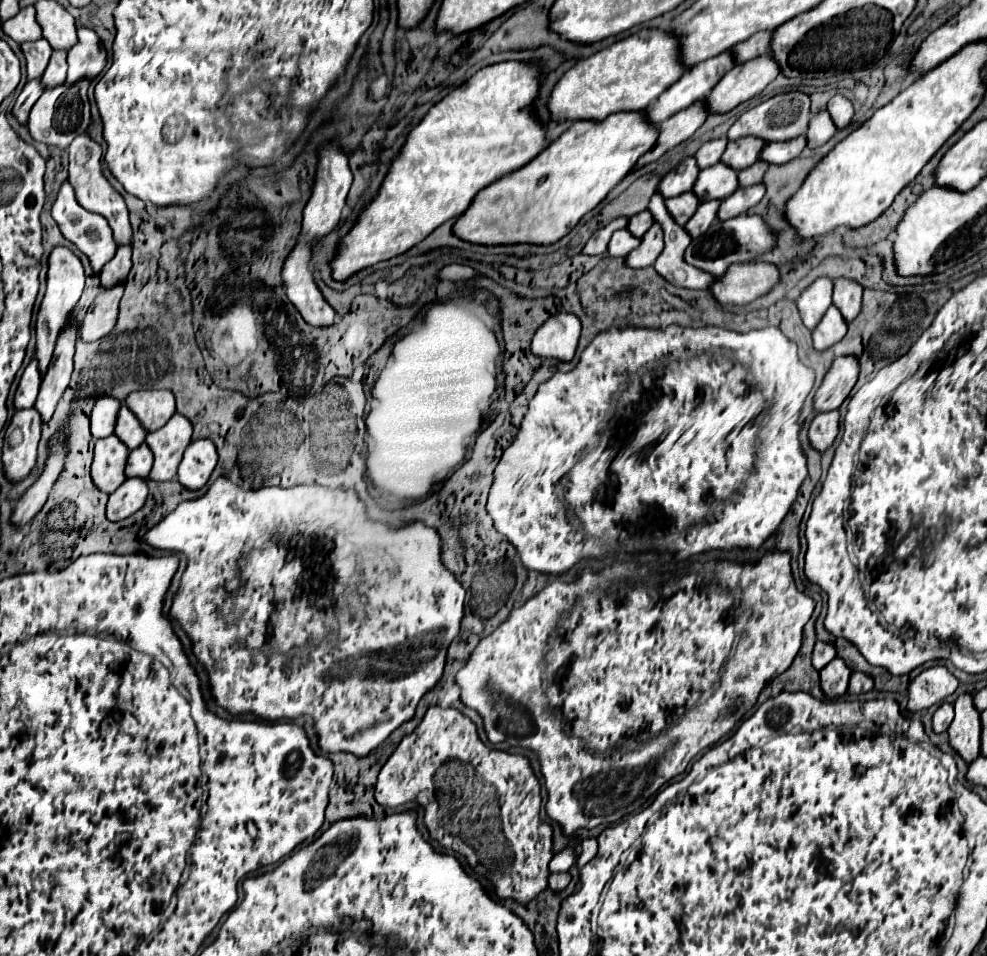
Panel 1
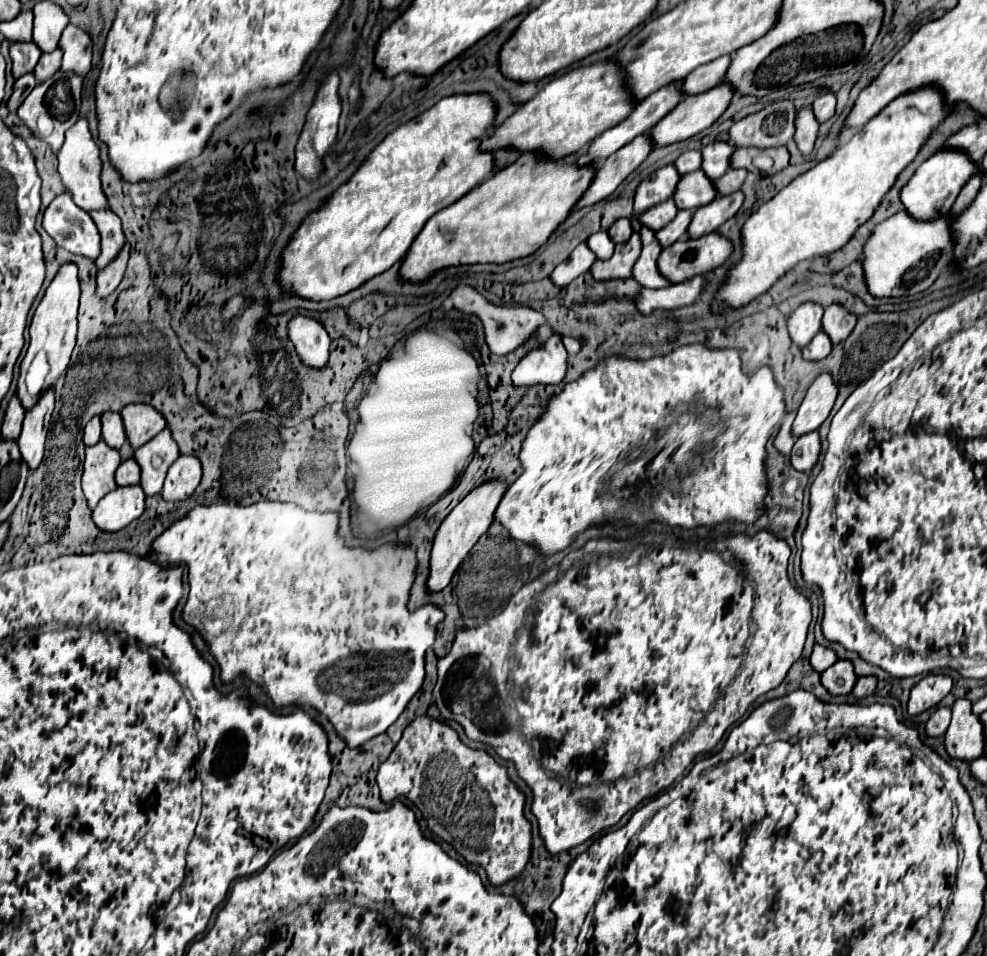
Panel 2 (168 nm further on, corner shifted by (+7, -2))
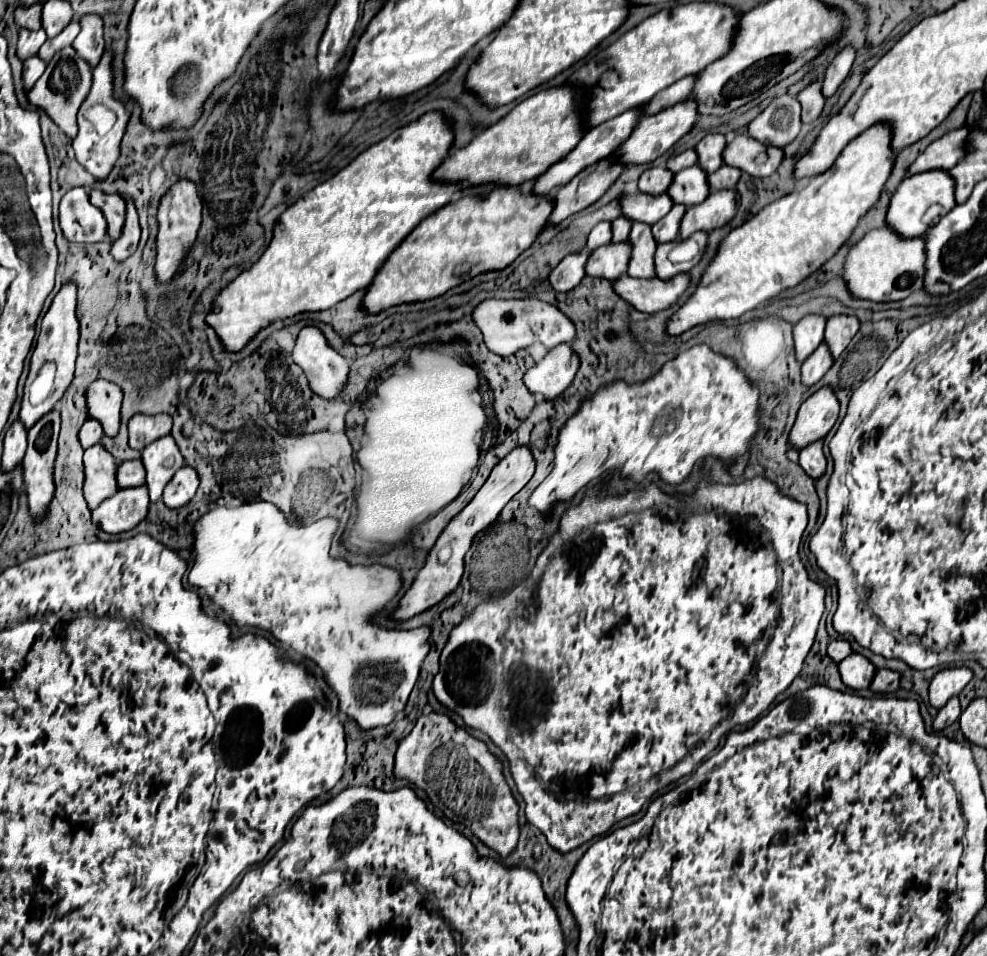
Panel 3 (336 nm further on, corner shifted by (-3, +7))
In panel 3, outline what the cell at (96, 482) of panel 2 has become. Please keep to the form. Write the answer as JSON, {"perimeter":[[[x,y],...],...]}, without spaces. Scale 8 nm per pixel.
{"perimeter":[[[98,443],[84,451],[84,499],[88,509],[96,509],[104,499],[118,491],[116,463],[112,455]]]}

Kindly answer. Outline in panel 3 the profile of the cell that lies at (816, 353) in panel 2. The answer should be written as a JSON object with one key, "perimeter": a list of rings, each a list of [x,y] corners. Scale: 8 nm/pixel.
{"perimeter":[[[822,343],[804,363],[802,363],[802,385],[806,387],[812,387],[816,385],[824,375],[826,371],[832,367],[834,359],[832,355],[828,353],[828,347],[824,347],[826,343]]]}

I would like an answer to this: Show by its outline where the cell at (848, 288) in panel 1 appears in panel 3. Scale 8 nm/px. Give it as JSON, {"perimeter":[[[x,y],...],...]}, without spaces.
{"perimeter":[[[830,317],[826,321],[826,333],[824,333],[824,341],[828,345],[828,351],[832,353],[832,357],[840,357],[840,353],[848,347],[848,343],[852,341],[852,337],[856,335],[860,323],[856,317]]]}

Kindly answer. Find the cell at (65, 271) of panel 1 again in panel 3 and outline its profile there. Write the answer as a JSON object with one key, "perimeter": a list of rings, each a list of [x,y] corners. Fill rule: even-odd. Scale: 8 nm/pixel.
{"perimeter":[[[66,283],[60,293],[54,297],[52,307],[48,309],[48,313],[42,319],[42,327],[40,327],[40,335],[38,335],[38,343],[36,349],[32,353],[32,363],[30,363],[30,375],[28,375],[28,383],[24,389],[24,399],[22,399],[22,409],[20,409],[20,421],[24,423],[26,429],[30,429],[36,421],[40,421],[40,417],[44,417],[44,413],[50,413],[54,409],[54,405],[62,399],[64,391],[68,389],[72,377],[74,377],[74,361],[76,361],[76,351],[78,351],[78,337],[80,337],[80,325],[76,319],[76,285]],[[46,361],[54,361],[56,365],[56,377],[54,377],[54,387],[50,391],[50,395],[40,401],[38,405],[30,405],[28,401],[28,387],[34,381],[34,377],[38,375],[38,369],[42,367],[42,363]]]}

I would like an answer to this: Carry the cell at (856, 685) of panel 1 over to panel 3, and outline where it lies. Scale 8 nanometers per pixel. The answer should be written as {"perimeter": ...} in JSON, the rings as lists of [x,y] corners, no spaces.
{"perimeter":[[[880,669],[876,671],[876,677],[870,685],[874,693],[894,693],[900,687],[900,673],[890,671],[890,669]]]}

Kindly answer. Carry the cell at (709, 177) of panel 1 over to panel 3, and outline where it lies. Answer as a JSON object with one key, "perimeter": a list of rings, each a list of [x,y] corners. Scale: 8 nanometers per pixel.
{"perimeter":[[[698,165],[674,173],[672,185],[668,187],[668,195],[672,197],[672,201],[682,203],[686,207],[698,205],[708,197],[708,193],[710,189],[708,189],[706,173]]]}

